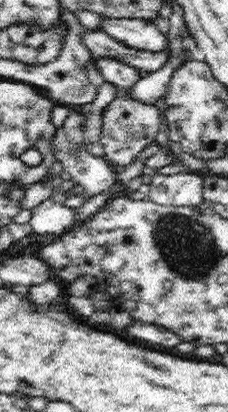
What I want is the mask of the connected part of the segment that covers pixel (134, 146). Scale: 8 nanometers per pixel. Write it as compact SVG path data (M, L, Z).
M122 96L110 104L104 118L102 146L105 150L106 162L117 169L125 169L140 158L147 146L154 142L162 142L166 132L165 116L155 105L144 105L132 102Z

